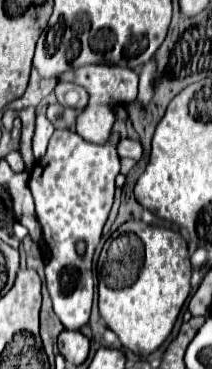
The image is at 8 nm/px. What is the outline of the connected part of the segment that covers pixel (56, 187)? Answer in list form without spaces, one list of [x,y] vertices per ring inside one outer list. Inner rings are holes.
[[[57,129],[49,141],[45,157],[41,157],[31,169],[29,189],[35,199],[45,245],[51,251],[51,259],[45,265],[45,283],[55,315],[65,329],[81,329],[89,321],[95,295],[91,261],[113,205],[115,177],[119,173],[117,141],[119,135],[113,133],[107,145],[95,145],[69,129]],[[77,241],[85,241],[85,255],[77,253]]]

